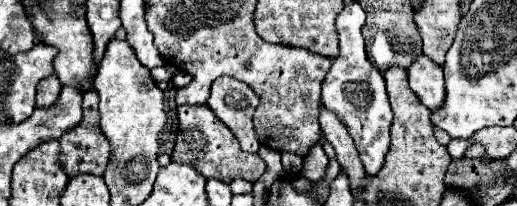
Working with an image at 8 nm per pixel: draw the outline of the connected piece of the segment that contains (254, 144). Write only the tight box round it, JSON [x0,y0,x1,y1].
[206,76,260,152]

